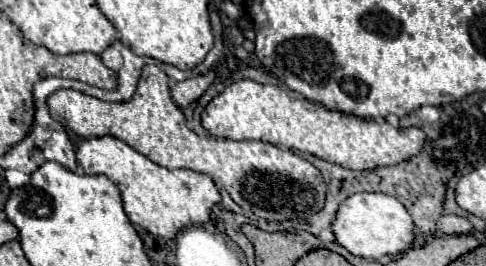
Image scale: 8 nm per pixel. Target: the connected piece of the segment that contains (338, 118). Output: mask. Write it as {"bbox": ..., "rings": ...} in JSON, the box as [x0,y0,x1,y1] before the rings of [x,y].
{"bbox":[202,80,426,170],"rings":[[[238,80],[218,94],[202,112],[202,126],[218,138],[280,144],[302,154],[314,154],[320,160],[340,164],[348,170],[372,170],[400,164],[416,156],[426,140],[420,128],[392,128],[386,122],[378,124],[374,120],[328,110],[306,98],[292,100],[284,88],[258,84],[254,80]]]}

